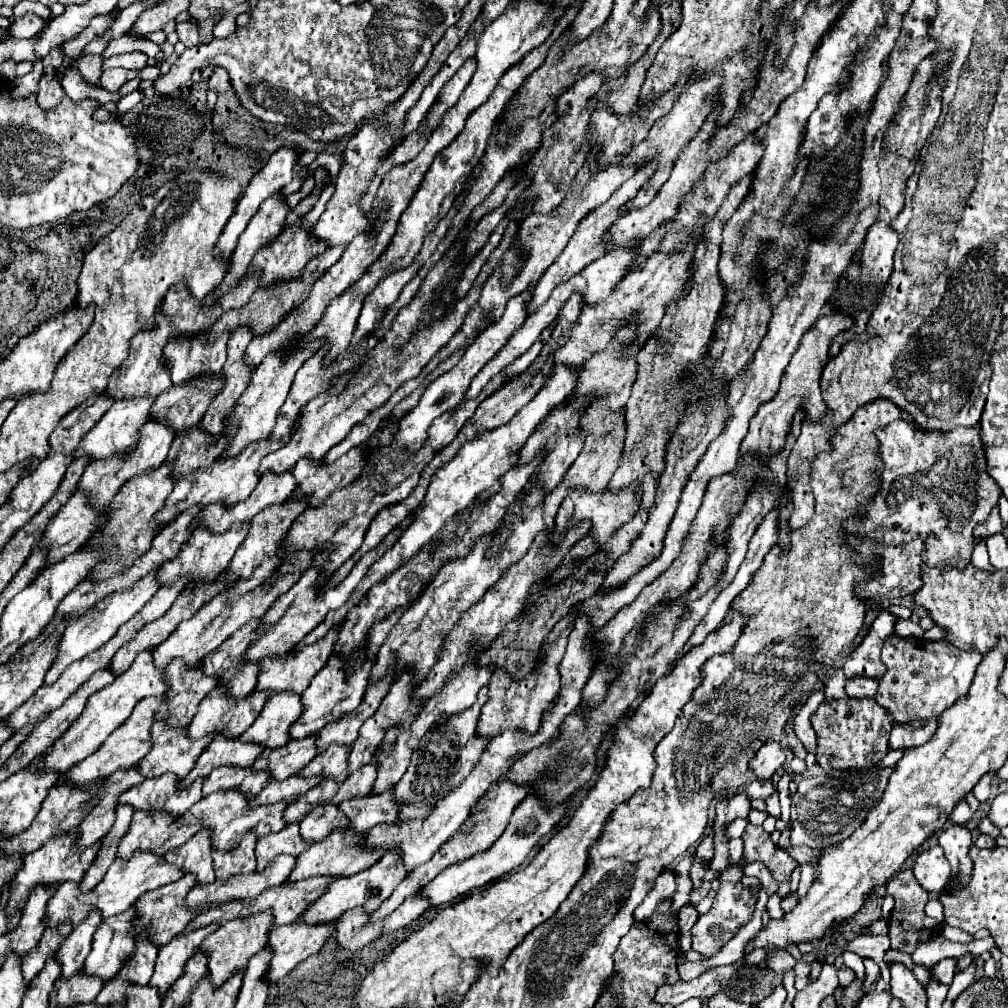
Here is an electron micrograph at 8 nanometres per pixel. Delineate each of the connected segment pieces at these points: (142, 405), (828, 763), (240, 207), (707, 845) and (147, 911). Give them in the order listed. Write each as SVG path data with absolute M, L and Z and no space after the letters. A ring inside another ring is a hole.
M155 396L115 400L113 406L99 420L99 424L83 438L83 442L79 444L79 450L75 452L75 458L81 458L83 454L91 454L95 460L99 460L99 458L109 458L109 456L121 456L127 450L131 450L131 446L135 446L135 438L139 438L139 428L149 418L149 408L153 402L155 402Z
M873 698L823 700L811 716L811 726L817 734L817 764L825 772L871 768L889 752L887 734L893 726L891 716Z
M281 146L281 148L277 148L277 150L269 156L267 164L251 178L251 182L249 182L249 186L247 186L243 198L241 198L239 204L237 204L235 214L229 218L229 222L227 222L227 226L225 226L223 234L221 234L221 238L219 238L219 242L217 242L217 246L219 246L219 250L221 250L221 254L223 254L225 260L227 260L227 258L231 256L231 252L235 250L239 236L241 236L243 230L247 228L247 222L249 222L249 220L255 216L255 212L259 210L261 202L263 202L265 198L269 198L271 194L279 192L285 184L291 182L291 170L293 170L295 164L297 164L297 152L295 152L295 148L293 148L293 146Z
M711 827L708 831L707 836L702 840L700 845L696 849L696 855L699 860L706 859L711 860L714 855L714 829Z
M185 874L179 882L173 882L171 886L163 886L159 890L151 890L151 894L145 894L143 898L139 898L139 902L135 902L135 908L139 910L139 918L135 920L135 932L147 928L151 930L151 940L157 946L165 946L173 936L181 934L189 922L199 916L197 908L189 908L185 904L187 892L197 884L197 876L195 874Z

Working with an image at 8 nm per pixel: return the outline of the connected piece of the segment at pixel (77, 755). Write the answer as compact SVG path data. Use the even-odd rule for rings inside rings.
M143 650L143 654L137 654L135 662L131 664L131 670L127 670L125 674L117 676L113 684L105 686L103 690L95 692L89 700L85 710L81 712L81 716L71 724L71 728L53 744L53 750L47 754L45 764L47 768L55 768L65 772L67 768L75 766L77 762L81 762L83 758L87 758L89 754L93 754L103 742L105 738L119 728L131 714L131 710L135 708L135 704L147 696L163 696L167 692L167 682L165 682L165 672L159 670L153 664L153 650Z

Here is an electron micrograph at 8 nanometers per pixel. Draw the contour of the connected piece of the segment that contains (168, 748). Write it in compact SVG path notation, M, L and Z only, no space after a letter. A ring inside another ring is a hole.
M155 722L151 732L153 750L137 764L141 774L147 778L157 778L165 772L173 772L183 780L195 766L205 746L213 740L211 734L205 738L191 738L187 728L171 728L167 722Z

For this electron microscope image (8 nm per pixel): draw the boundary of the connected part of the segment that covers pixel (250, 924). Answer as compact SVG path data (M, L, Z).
M265 910L263 914L255 914L255 916L247 916L247 918L237 918L235 922L225 922L221 924L215 932L211 932L201 950L207 950L211 962L209 962L209 974L211 974L211 982L215 986L221 986L235 970L239 968L247 968L247 962L251 956L255 956L265 944L267 944L267 938L269 938L269 932L271 928L275 926L273 924L273 914L271 910Z

